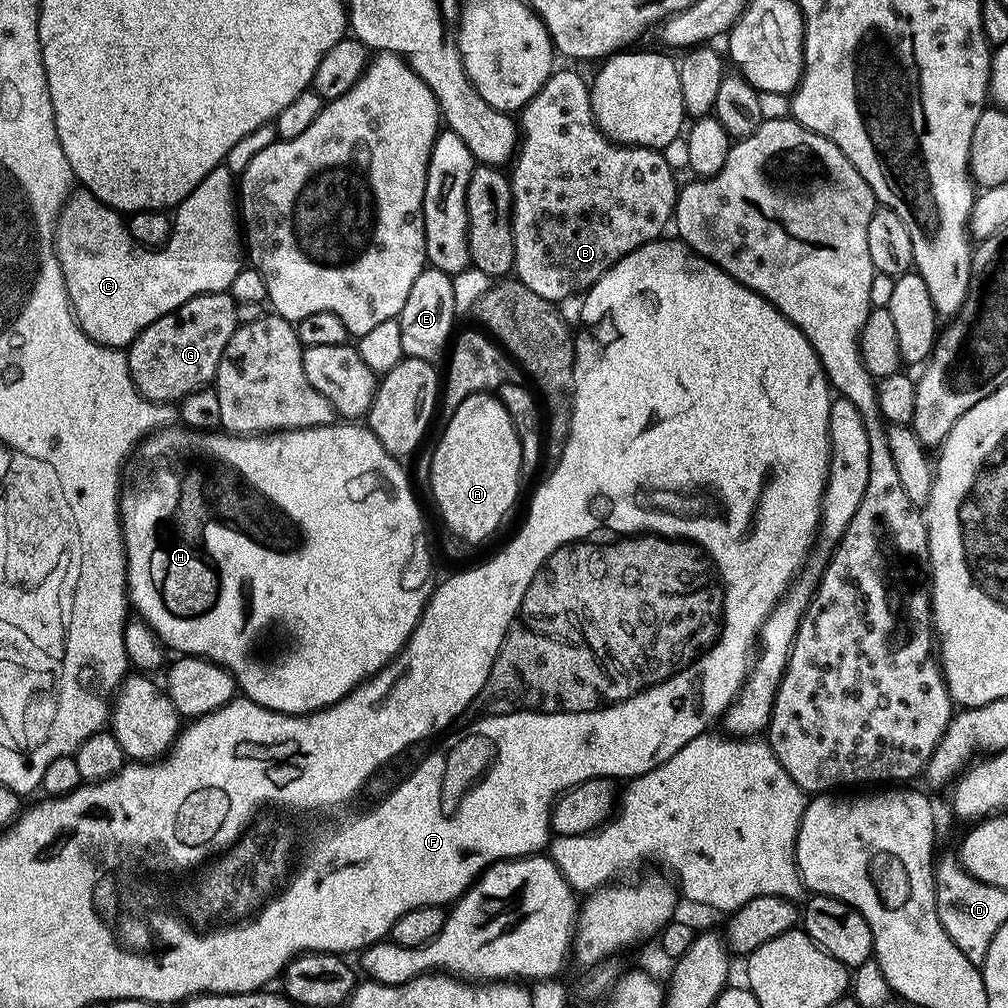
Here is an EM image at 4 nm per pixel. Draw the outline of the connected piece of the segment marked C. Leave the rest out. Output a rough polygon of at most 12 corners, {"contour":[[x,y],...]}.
{"contour":[[224,166],[155,250],[73,191],[56,257],[76,322],[127,349],[242,267]]}

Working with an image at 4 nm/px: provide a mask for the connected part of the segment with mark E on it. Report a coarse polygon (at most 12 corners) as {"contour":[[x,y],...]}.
{"contour":[[425,267],[398,319],[404,355],[435,361],[458,319],[452,276]]}

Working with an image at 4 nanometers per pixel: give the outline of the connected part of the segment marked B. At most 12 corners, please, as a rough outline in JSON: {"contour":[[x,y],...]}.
{"contour":[[553,71],[518,113],[515,279],[583,294],[661,239],[677,173]]}

